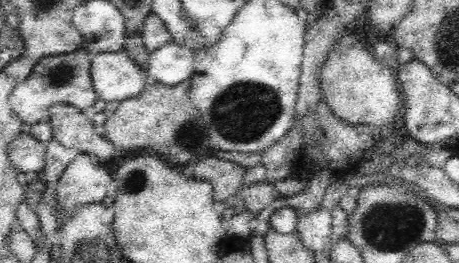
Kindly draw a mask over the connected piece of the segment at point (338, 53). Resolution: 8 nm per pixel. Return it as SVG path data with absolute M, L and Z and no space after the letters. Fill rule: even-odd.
M353 33L343 35L331 49L319 71L319 83L323 99L331 108L331 111L339 119L351 125L386 125L389 121L397 119L404 110L400 87L395 74L395 66L387 66L378 62L375 58L373 59L373 55L365 49L365 45Z

